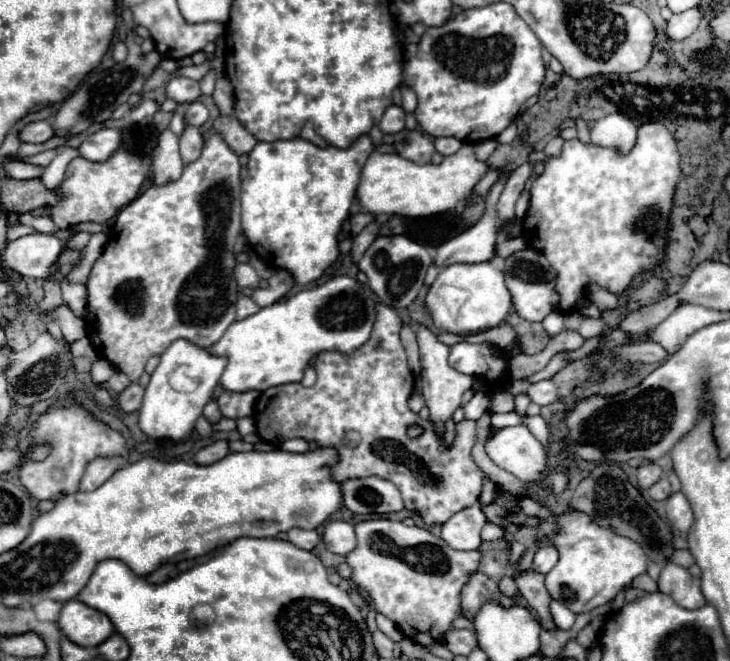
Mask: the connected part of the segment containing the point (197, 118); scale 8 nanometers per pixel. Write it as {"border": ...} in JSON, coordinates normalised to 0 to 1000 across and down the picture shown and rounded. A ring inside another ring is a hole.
{"border":[[[267,153],[267,156],[259,159],[259,165],[256,165],[256,171],[253,171],[253,183],[256,183],[259,189],[278,192],[278,189],[284,186],[284,180],[286,180],[286,168],[284,168],[281,159],[275,159],[273,153]]]}

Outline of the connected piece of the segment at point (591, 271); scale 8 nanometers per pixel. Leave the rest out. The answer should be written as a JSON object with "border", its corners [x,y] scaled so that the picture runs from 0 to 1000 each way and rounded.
{"border":[[[886,186],[875,192],[873,216],[862,234],[818,219],[799,219],[793,210],[774,213],[768,238],[752,238],[744,265],[738,265],[726,286],[725,319],[716,330],[715,357],[722,371],[749,389],[763,407],[763,443],[768,446],[766,470],[788,470],[788,458],[801,446],[807,425],[821,428],[837,443],[853,443],[864,422],[892,407],[911,380],[914,328],[925,277],[930,271],[930,231],[922,204],[905,186]]]}

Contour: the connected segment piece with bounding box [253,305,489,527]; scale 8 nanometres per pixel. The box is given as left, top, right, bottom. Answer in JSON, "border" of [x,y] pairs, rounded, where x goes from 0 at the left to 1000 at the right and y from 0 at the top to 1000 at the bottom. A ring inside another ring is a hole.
{"border":[[[519,461],[516,464],[516,486],[511,495],[508,513],[486,531],[481,540],[467,537],[462,531],[437,534],[432,546],[434,579],[429,585],[415,585],[412,579],[390,579],[371,585],[358,595],[349,613],[349,640],[355,658],[368,667],[371,673],[382,676],[388,667],[401,661],[415,661],[421,667],[434,667],[437,676],[459,676],[464,682],[464,700],[456,707],[456,722],[462,728],[486,725],[486,722],[525,722],[536,728],[552,752],[552,761],[560,773],[577,779],[582,794],[607,794],[621,776],[634,773],[656,758],[662,746],[662,728],[670,722],[662,716],[645,691],[645,679],[653,670],[653,637],[634,634],[623,646],[621,673],[610,673],[607,655],[599,655],[596,643],[588,634],[577,634],[566,625],[555,607],[558,590],[566,584],[568,570],[558,555],[558,537],[547,516],[547,501],[552,486],[541,474],[541,467]],[[563,640],[574,640],[582,646],[582,658],[574,664],[555,661],[555,646]]]}

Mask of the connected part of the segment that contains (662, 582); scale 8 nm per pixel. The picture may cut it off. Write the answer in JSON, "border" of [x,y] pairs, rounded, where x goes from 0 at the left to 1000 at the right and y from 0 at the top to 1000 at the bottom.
{"border":[[[914,852],[908,858],[903,873],[903,894],[922,903],[922,909],[938,921],[958,921],[968,915],[958,888],[958,876],[925,852]]]}

